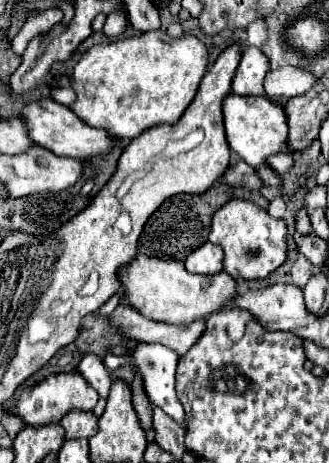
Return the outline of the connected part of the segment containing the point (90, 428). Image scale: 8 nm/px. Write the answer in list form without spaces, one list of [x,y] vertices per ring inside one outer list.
[[[71,411],[61,419],[67,439],[89,439],[97,433],[97,417],[91,411]]]

